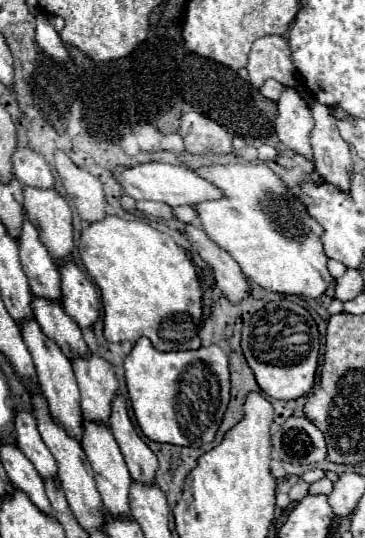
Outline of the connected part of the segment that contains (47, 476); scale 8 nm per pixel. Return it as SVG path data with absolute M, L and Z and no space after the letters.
M18 412L16 414L16 440L18 448L24 452L24 456L34 464L38 474L44 480L52 480L58 476L56 460L46 448L44 440L40 438L40 432L36 428L36 420L30 412Z

